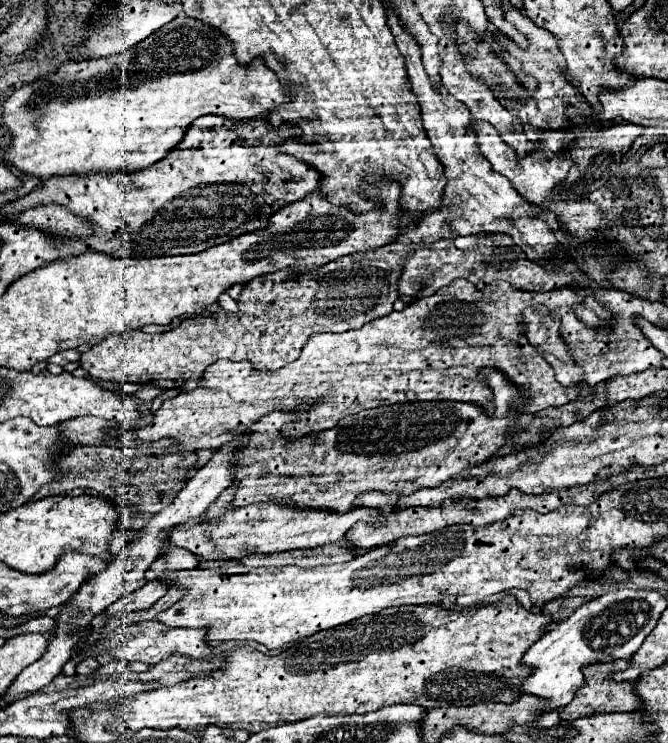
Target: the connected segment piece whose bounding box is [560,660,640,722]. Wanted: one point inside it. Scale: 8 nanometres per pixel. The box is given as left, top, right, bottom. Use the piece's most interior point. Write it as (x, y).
(600, 694)

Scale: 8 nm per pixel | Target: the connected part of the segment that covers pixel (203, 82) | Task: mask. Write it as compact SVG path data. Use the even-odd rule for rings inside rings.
M180 14L126 52L64 64L58 72L8 96L4 102L4 124L12 132L12 144L4 158L10 168L38 178L116 168L134 172L162 160L184 138L190 122L200 116L216 114L230 120L250 120L274 106L288 104L288 100L288 92L284 92L284 86L264 62L254 60L252 66L240 66L228 38L212 26Z

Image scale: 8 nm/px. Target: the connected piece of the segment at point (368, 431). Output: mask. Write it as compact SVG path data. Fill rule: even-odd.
M492 370L488 372L488 386L494 390L494 404L496 404L496 412L494 416L486 416L482 412L480 406L474 406L474 404L462 404L462 402L412 402L412 404L394 404L394 406L380 406L380 408L372 408L372 410L362 410L358 412L356 418L342 418L332 430L324 430L320 432L316 438L310 438L310 436L302 436L298 440L286 440L278 434L278 430L282 428L282 424L290 422L292 418L282 418L286 412L272 412L272 414L266 414L264 418L256 420L244 434L248 434L248 442L240 444L238 446L238 452L234 456L234 464L238 466L238 472L234 476L234 486L238 488L236 494L234 494L234 500L232 500L232 506L234 508L240 508L240 506L248 506L248 504L254 504L254 502L294 502L294 506L304 506L308 510L314 510L314 508L320 508L320 510L336 510L336 512L348 512L352 508L352 502L358 494L366 492L366 490L398 490L400 486L404 484L412 484L412 490L420 490L420 488L434 488L434 486L440 486L444 480L452 478L454 474L466 470L466 468L472 468L472 466L480 466L484 464L494 452L500 450L500 446L504 444L504 436L506 436L506 428L518 418L516 412L510 410L510 402L520 398L520 390L500 372L500 370Z

